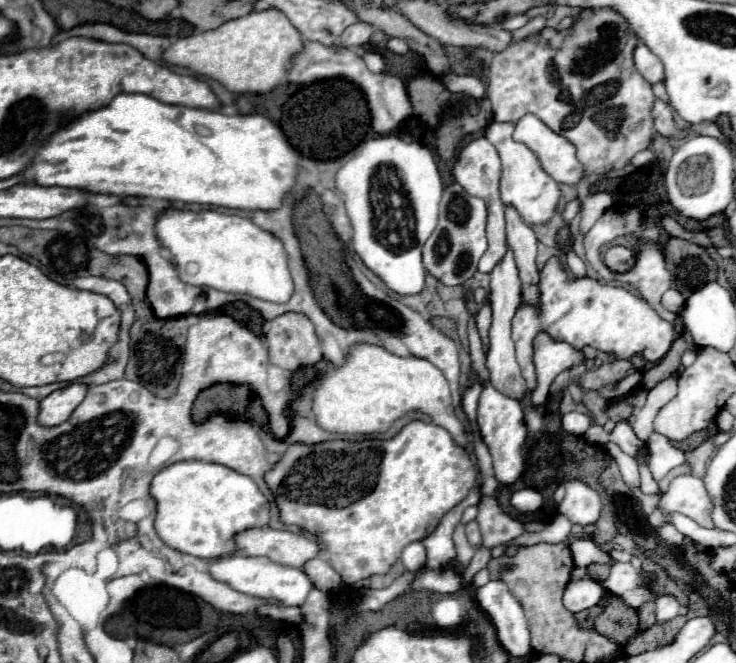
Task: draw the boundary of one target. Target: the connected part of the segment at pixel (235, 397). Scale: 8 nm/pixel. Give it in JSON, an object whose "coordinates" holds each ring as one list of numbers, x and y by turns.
{"coordinates":[[212,384,212,388,200,392,192,408,194,420,202,422,214,412,228,412,268,426,268,414,262,412,260,398,246,384]]}

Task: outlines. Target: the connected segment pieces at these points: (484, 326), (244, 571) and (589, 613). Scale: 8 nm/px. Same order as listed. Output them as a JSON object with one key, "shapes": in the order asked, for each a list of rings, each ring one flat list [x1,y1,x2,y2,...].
{"shapes":[[[488,302,482,304,482,308,476,314,476,324,478,324,478,332,482,336,482,342,488,344,488,328,490,328,490,320,492,320,492,308]],[[222,556,216,560,206,560,208,564,208,574,228,586,232,586,238,592,262,598,262,600,278,600,284,606,300,606,304,604,308,592,312,590,312,582,306,578,306,574,300,568,288,568,288,566,280,566,264,556,256,556,256,558,246,558,246,556]],[[592,606,592,608,588,608,588,610,578,612,578,614,574,616,578,628,582,628,582,630,594,630,594,620,596,620,596,616,598,616,600,612,602,612,602,606]]]}

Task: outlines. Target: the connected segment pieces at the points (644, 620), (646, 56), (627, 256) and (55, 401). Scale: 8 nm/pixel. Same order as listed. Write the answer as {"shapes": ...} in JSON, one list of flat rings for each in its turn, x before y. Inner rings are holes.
{"shapes":[[[650,600,648,604,642,604,638,608,638,616,640,616,640,630,650,628,652,620,654,620,654,600]],[[638,44,632,52,632,60,636,70,644,76,644,80,648,82,660,82,664,80,664,68,658,56,654,56,644,44]],[[612,246,604,254,604,262,614,272,626,272,636,262,636,250,626,246]],[[70,384,62,390,52,392,44,400,40,400,38,424,44,424,48,428,62,424,76,410,76,406,84,400,84,396,86,396,86,386,82,384]]]}

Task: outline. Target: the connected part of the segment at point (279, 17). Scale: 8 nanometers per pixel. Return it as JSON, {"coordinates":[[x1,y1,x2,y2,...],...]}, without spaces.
{"coordinates":[[268,8,238,20,230,20,216,30,178,38,170,48,164,50,162,60,216,80,234,94,264,94,284,82,286,70,290,68,290,58,294,52,302,50,302,44,304,40,290,20,280,10]]}

